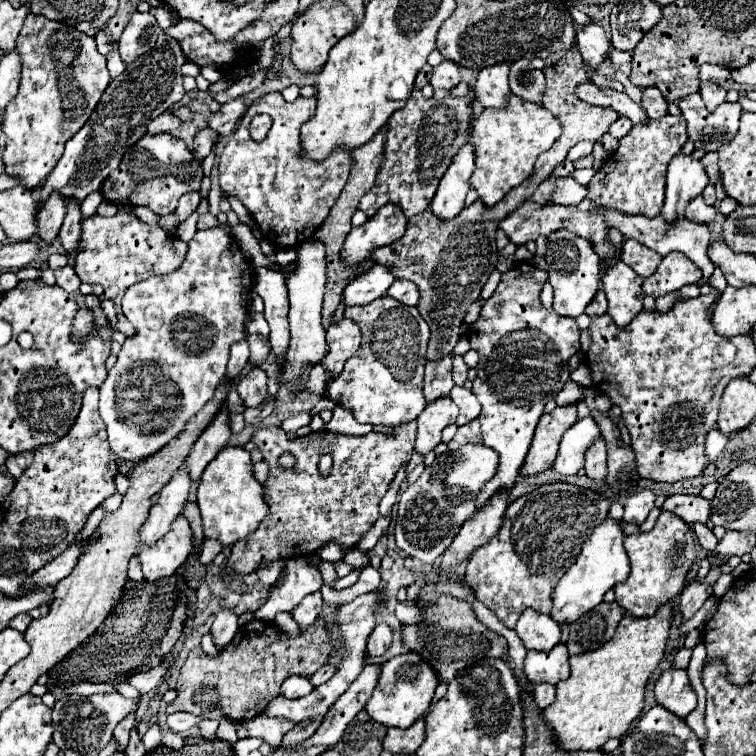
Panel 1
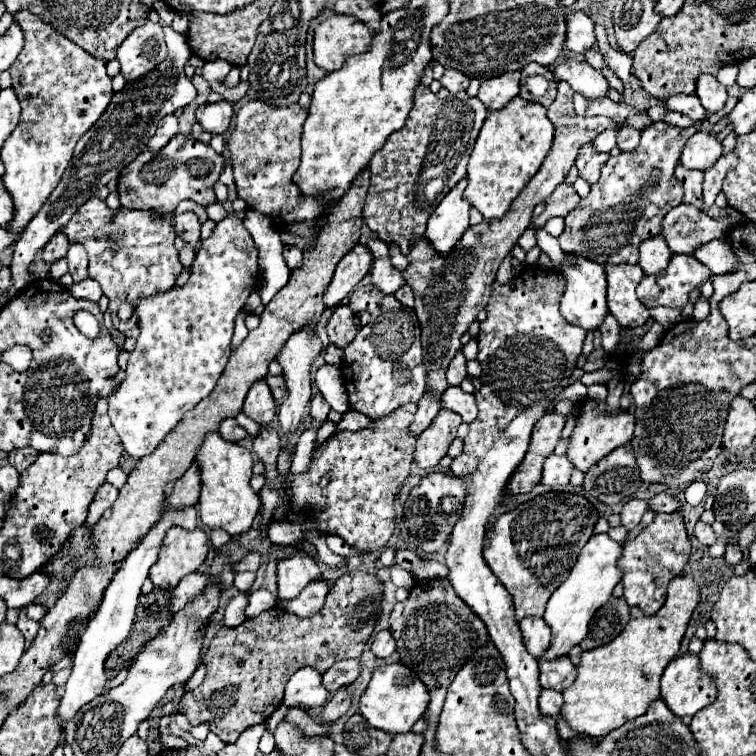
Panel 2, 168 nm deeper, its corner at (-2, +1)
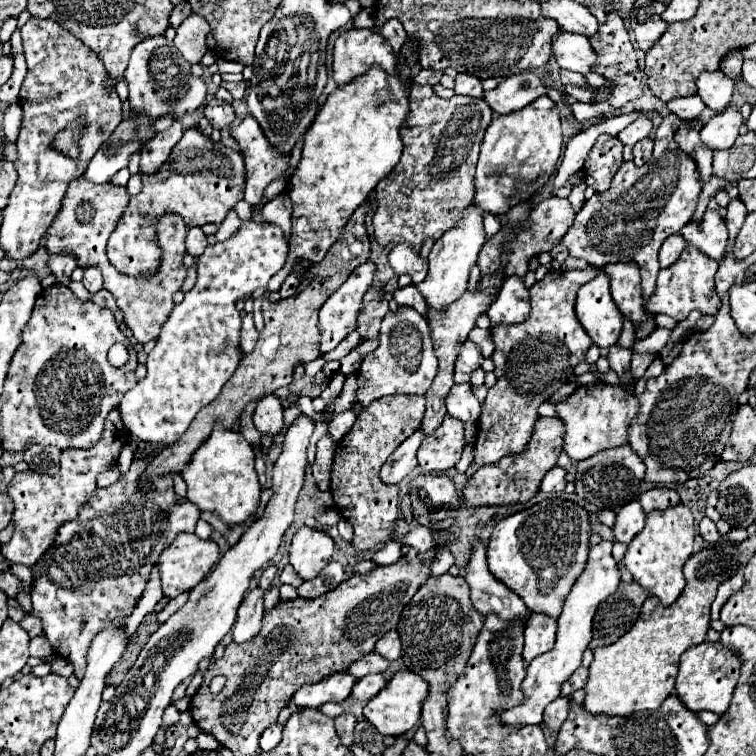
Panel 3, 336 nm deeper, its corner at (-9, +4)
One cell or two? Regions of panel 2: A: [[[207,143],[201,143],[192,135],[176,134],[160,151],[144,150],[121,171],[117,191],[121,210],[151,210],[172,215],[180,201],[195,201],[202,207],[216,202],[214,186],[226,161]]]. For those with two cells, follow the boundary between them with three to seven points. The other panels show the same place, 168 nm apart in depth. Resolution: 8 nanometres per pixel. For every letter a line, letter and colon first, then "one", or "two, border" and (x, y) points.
A: one

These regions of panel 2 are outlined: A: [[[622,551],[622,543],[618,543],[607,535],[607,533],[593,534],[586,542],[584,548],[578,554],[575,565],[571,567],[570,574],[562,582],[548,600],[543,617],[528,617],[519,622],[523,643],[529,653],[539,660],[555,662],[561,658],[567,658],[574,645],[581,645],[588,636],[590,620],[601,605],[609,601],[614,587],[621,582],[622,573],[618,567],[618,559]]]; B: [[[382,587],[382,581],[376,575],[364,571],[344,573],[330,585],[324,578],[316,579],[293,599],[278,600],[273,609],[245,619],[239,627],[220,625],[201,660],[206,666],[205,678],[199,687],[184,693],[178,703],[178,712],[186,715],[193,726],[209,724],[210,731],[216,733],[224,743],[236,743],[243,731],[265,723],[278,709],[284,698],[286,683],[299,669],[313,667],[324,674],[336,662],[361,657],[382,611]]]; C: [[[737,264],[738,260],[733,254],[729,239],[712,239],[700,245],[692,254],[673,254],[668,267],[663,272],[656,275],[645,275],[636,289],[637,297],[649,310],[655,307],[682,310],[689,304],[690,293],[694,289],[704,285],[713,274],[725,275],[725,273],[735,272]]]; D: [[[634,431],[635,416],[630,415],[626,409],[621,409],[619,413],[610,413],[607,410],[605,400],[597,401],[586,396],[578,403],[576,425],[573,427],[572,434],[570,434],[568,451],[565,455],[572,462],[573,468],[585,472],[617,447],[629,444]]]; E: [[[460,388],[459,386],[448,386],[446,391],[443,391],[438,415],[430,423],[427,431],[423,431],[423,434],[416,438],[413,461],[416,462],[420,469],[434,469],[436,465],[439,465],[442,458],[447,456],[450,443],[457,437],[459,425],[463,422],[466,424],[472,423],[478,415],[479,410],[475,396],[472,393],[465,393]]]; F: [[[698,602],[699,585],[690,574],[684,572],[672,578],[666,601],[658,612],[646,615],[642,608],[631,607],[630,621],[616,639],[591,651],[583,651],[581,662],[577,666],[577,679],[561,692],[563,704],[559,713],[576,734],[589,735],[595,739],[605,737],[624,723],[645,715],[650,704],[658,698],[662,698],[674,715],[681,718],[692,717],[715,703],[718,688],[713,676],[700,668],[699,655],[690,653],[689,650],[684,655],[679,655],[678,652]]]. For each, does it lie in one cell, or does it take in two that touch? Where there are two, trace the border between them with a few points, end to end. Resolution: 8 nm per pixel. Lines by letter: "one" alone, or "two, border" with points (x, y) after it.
A: two, border (543, 617), (550, 631), (550, 642), (539, 658)
B: two, border (330, 585), (322, 606), (309, 616), (302, 617), (279, 605), (277, 606)
C: two, border (691, 254), (702, 263), (712, 274)
D: one
E: two, border (441, 408), (453, 410), (462, 422)
F: two, border (679, 655), (662, 671), (659, 681), (661, 697)

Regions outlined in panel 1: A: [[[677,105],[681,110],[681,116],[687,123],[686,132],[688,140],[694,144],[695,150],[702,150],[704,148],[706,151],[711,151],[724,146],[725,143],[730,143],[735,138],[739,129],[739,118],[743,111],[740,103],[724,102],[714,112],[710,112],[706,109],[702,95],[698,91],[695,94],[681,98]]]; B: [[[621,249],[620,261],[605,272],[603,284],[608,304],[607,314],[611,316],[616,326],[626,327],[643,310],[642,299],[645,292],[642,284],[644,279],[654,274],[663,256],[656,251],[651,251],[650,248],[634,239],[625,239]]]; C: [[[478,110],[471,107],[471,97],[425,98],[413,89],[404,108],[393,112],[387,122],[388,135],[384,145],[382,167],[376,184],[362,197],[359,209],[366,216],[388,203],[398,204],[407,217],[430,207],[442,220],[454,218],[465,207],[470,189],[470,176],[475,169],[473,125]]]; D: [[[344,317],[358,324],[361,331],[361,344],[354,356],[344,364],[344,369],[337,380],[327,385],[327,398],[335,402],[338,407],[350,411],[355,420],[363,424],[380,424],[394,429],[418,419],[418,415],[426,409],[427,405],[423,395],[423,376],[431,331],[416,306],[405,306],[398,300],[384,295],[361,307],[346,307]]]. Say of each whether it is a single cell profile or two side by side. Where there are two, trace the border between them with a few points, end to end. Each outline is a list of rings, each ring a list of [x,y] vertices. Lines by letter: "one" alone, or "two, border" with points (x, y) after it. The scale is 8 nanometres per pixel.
A: one
B: two, border (620, 261), (629, 265), (644, 278)
C: two, border (472, 109), (465, 141), (439, 177), (429, 206)
D: one

